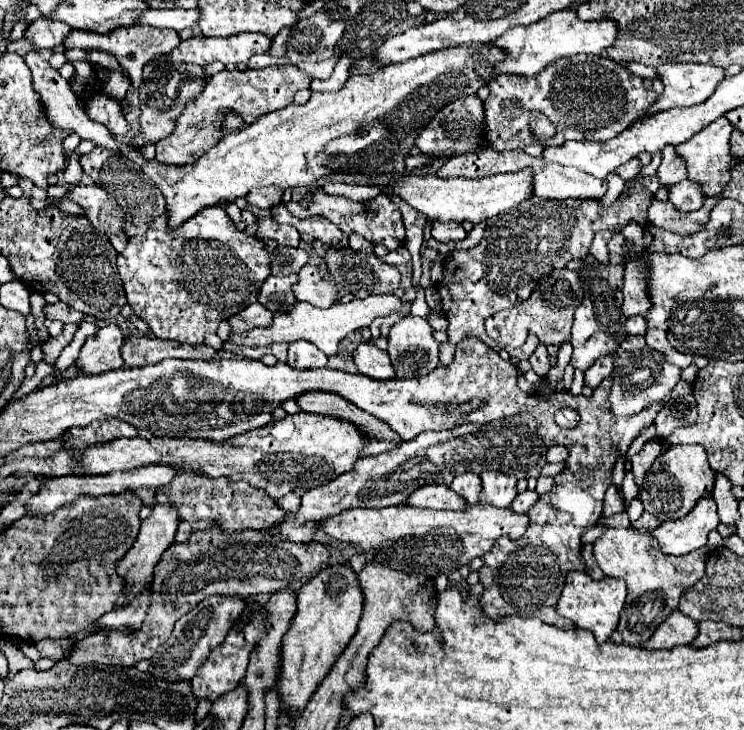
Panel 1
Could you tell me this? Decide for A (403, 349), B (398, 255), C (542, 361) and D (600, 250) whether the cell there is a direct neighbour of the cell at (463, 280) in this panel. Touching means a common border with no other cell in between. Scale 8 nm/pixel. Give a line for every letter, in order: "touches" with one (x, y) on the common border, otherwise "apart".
A: touches (439, 354)
B: apart
C: apart
D: touches (594, 236)

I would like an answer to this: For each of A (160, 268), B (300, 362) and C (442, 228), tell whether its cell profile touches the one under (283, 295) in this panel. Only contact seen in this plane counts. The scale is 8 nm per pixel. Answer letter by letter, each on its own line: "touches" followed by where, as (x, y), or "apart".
A: touches (260, 287)
B: apart
C: apart

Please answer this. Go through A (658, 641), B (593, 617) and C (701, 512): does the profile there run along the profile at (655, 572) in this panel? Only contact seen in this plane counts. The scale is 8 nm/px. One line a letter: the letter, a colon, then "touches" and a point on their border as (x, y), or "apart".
A: touches (657, 627)
B: touches (625, 597)
C: touches (670, 554)

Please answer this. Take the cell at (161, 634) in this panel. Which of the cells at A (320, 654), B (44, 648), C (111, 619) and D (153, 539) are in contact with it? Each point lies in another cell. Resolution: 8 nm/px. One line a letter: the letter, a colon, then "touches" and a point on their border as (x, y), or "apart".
A: touches (310, 576)
B: touches (70, 650)
C: touches (129, 628)
D: touches (158, 562)

